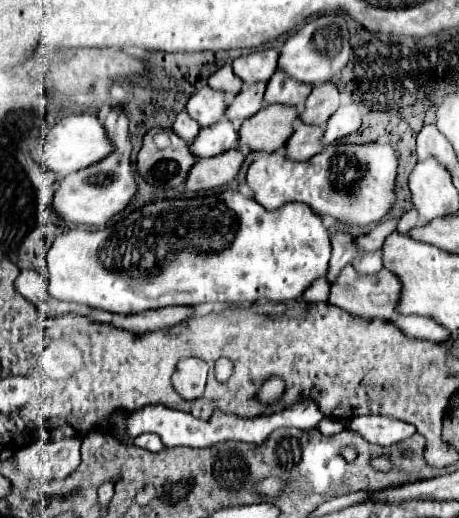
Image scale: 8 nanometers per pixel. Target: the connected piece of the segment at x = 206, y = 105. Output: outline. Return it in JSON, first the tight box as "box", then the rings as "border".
{"box":[187,86,227,126],"border":[[[209,86],[201,88],[197,94],[193,94],[187,102],[187,114],[201,122],[201,126],[213,126],[217,124],[227,110],[227,102],[225,102],[225,94],[219,90],[213,90]]]}

